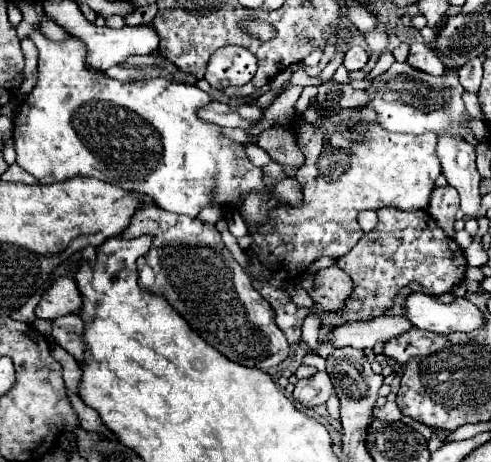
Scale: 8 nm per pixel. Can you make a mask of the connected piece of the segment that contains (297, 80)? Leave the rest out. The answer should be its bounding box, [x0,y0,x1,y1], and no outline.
[287,63,325,87]

